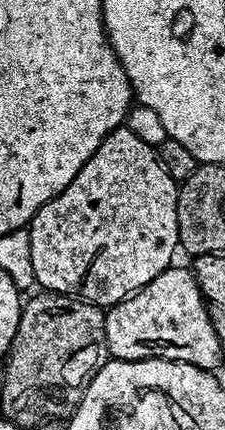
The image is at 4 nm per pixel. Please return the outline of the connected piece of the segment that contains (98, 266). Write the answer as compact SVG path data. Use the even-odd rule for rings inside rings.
M124 125L118 127L116 131L109 132L105 141L101 141L101 145L97 145L97 153L93 153L93 157L89 157L89 161L85 161L85 165L81 165L81 173L77 173L77 177L73 177L73 181L69 181L69 185L60 195L53 197L45 205L41 205L41 209L32 217L29 230L33 245L33 273L36 284L42 290L56 291L62 295L74 295L85 300L86 303L93 303L100 309L106 309L114 307L127 296L134 295L136 291L149 285L149 281L153 281L153 277L157 277L172 266L174 259L171 258L174 257L175 251L180 250L179 226L177 225L177 197L180 184L173 177L169 177L169 173L165 173L159 160L158 150L152 144L150 147L137 132L130 131L129 127Z

